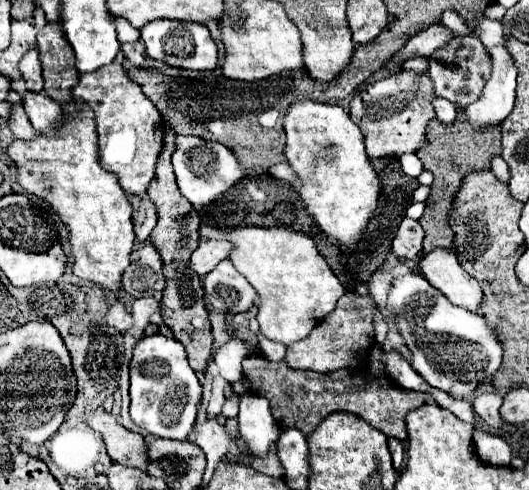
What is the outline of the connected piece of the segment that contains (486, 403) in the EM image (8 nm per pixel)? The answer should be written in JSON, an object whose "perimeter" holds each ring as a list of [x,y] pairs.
{"perimeter":[[[485,391],[481,395],[475,397],[473,401],[473,409],[475,413],[479,415],[479,419],[483,423],[487,423],[489,427],[499,427],[503,421],[501,421],[501,415],[499,415],[499,407],[501,407],[501,395],[499,393],[493,393],[493,391]]]}

